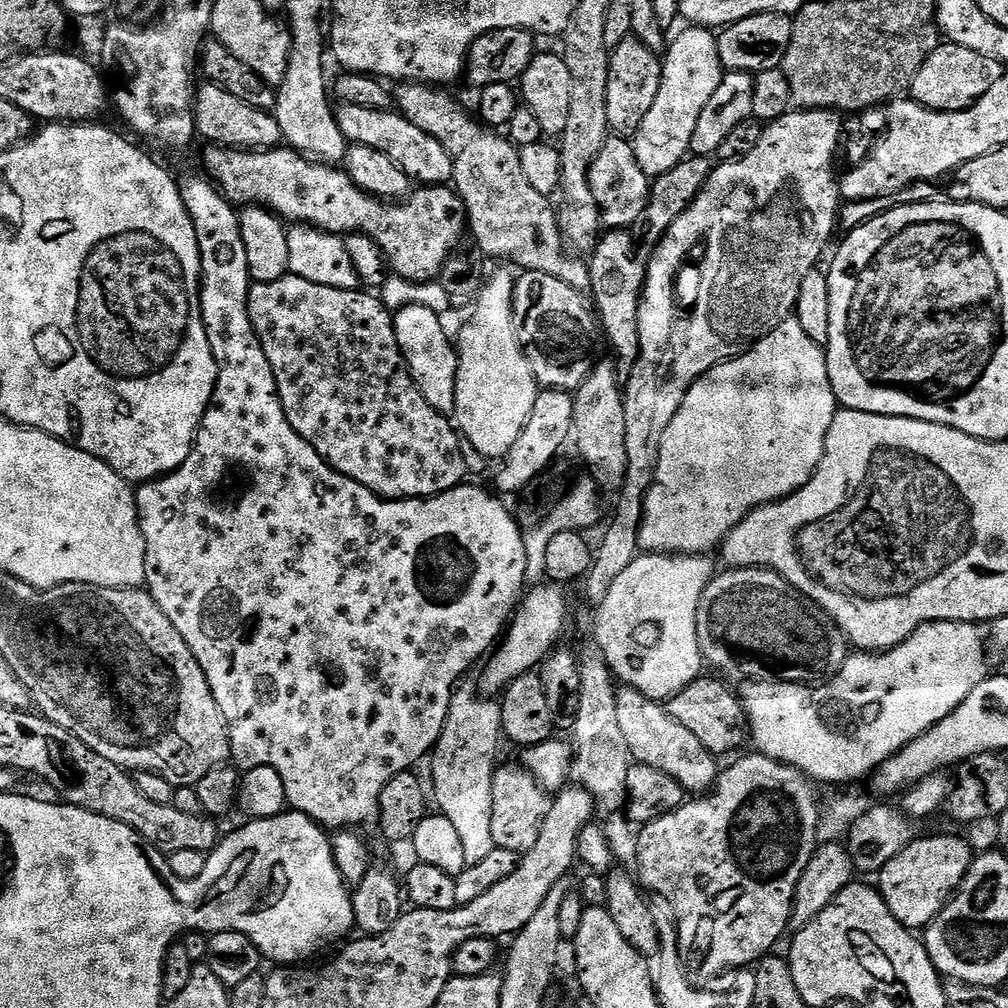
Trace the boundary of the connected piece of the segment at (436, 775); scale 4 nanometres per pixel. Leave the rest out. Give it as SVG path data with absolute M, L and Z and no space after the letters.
M460 686L452 693L452 701L450 702L450 710L446 714L446 722L442 734L438 738L435 748L430 753L430 761L432 760L432 784L430 780L430 792L436 795L436 804L438 807L439 815L450 818L450 823L458 830L458 835L462 841L462 850L466 853L466 862L473 864L474 862L482 862L490 854L490 850L494 850L497 846L494 842L494 834L490 831L490 814L492 813L492 776L496 773L498 761L496 761L496 751L499 750L500 744L502 745L502 710L499 703L495 699L485 698L483 695L471 692L470 689Z

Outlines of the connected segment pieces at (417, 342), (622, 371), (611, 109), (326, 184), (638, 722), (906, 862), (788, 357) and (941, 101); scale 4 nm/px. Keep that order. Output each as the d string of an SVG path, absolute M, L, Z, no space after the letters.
M406 305L395 313L394 319L398 346L408 369L412 371L418 390L422 390L422 398L426 398L426 402L430 402L434 410L445 414L455 413L458 362L453 337L448 337L442 316L434 310L428 310L426 306Z
M689 155L678 162L674 170L655 177L648 189L648 205L644 219L635 230L613 228L605 231L596 241L595 248L587 261L590 274L590 298L599 319L603 339L612 347L616 371L621 377L628 377L640 353L638 342L638 310L640 298L644 295L644 283L654 250L660 240L674 226L674 222L694 202L704 183L710 178L714 164L709 157Z
M634 35L626 37L618 47L611 49L606 78L606 118L609 129L615 135L635 137L638 126L642 126L642 118L646 118L650 106L654 106L654 98L658 98L665 70L661 57L646 50L646 46L642 46Z
M208 146L205 149L203 171L211 177L216 187L233 205L267 206L281 220L292 226L321 228L323 232L337 234L353 232L366 234L374 238L374 242L378 242L385 260L388 261L389 269L395 275L414 283L435 281L442 266L461 247L460 239L466 236L468 212L451 187L420 186L407 198L399 202L389 202L361 192L352 185L347 174L339 167L317 163L288 146L271 150L237 150L223 146Z
M627 686L621 687L616 696L619 728L626 738L631 759L638 764L654 766L654 770L662 770L662 774L670 774L670 778L684 787L685 793L707 793L716 783L717 757L706 750L706 746L702 746L702 742L698 742L698 738L694 738L694 734L690 734L682 722L674 722L663 703Z
M923 836L909 842L902 854L890 858L890 862L886 862L886 866L878 873L878 891L886 906L890 906L890 914L894 914L902 927L909 930L923 930L932 923L933 918L956 895L956 890L966 878L974 859L971 846L960 836Z
M790 318L778 326L766 338L753 344L743 356L735 356L717 368L712 368L699 380L692 381L692 388L686 394L678 414L674 414L674 422L666 426L666 434L662 434L662 450L658 454L656 480L648 497L644 500L644 517L640 523L640 547L648 554L708 554L711 548L719 549L723 545L724 537L730 535L740 523L750 515L755 508L763 504L774 504L792 496L816 472L818 462L822 462L822 454L826 446L826 434L830 430L830 422L834 422L838 411L836 396L830 386L828 377L828 357L821 345L810 342L806 338L806 330L796 319Z
M942 42L934 54L922 62L922 70L914 74L910 96L917 104L930 110L961 112L974 106L974 102L978 102L978 98L982 98L982 94L986 94L986 90L990 90L990 86L994 86L994 82L1004 75L1005 65L994 58L986 58L986 54L977 54L975 50L966 50L966 46Z

